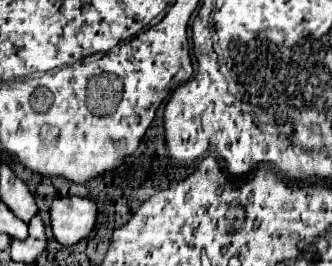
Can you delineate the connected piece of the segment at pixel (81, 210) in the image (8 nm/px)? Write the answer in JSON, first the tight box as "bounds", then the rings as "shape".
{"bounds":[50,196,98,246],"shape":[[[66,196],[52,202],[50,214],[56,240],[64,246],[72,246],[94,230],[98,218],[98,204],[90,198]]]}

